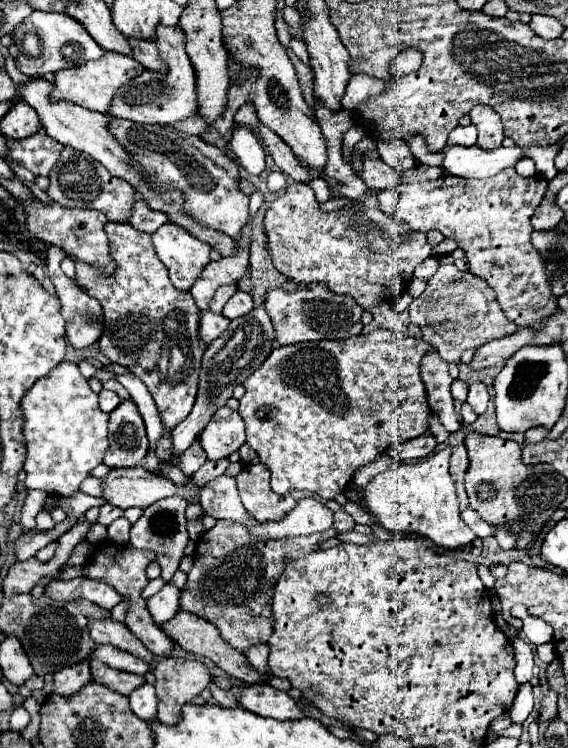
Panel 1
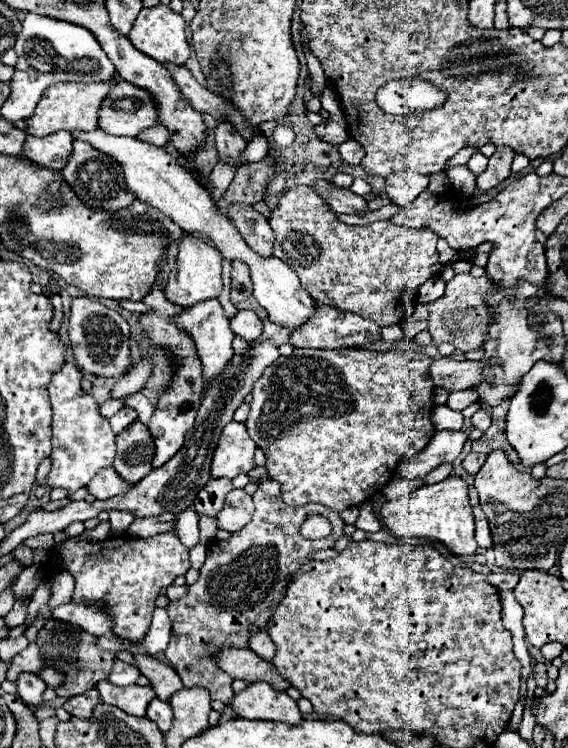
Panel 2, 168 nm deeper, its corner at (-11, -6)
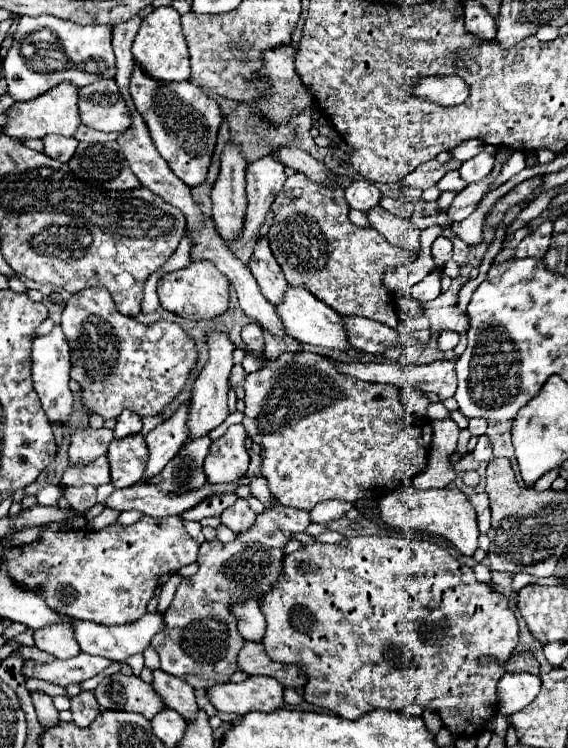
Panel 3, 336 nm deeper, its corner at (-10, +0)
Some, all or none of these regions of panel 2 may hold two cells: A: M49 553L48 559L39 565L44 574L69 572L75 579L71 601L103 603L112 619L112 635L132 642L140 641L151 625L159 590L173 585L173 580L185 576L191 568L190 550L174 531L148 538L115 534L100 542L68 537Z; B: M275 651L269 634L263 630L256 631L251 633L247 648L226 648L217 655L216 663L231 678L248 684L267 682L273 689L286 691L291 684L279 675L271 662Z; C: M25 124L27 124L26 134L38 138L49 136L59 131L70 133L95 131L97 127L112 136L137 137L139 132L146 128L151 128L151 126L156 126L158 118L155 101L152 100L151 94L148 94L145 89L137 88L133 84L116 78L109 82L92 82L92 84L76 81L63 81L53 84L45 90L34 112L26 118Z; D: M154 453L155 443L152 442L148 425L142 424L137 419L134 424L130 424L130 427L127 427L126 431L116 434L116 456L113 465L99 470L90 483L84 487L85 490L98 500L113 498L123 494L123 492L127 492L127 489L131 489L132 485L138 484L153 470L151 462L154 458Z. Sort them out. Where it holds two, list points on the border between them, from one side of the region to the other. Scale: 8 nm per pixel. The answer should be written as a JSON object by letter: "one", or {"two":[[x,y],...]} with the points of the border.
{"A":"one","B":{"two":[[247,647],[263,659],[270,661]]},"C":{"two":[[118,79],[108,90],[99,105],[96,118],[98,126]]},"D":{"two":[[111,467],[121,476],[131,485]]}}

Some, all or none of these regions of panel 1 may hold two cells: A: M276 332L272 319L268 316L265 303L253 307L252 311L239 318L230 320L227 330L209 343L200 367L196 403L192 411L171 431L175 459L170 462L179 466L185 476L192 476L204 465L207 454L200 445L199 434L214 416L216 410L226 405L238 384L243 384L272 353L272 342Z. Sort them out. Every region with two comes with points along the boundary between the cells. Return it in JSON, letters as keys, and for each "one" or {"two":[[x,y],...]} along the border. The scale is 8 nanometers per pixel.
{"A":{"two":[[198,439],[178,456],[176,459],[177,464]]}}

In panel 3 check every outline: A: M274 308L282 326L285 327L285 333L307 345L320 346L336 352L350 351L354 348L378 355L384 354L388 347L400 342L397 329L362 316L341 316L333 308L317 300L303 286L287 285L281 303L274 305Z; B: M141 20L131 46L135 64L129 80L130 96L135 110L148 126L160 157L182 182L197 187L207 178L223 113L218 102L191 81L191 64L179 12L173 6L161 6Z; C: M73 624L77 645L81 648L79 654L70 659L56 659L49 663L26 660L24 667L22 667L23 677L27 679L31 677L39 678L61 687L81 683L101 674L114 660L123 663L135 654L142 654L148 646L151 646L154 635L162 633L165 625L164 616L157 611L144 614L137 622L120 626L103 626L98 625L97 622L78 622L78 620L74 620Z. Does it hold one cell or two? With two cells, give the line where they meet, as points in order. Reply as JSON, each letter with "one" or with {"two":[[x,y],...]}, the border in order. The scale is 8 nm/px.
{"A":{"two":[[341,316],[340,319],[347,336],[347,341],[352,347]]},"B":{"two":[[135,63],[146,73],[158,80],[190,80]]},"C":{"two":[[81,651],[102,655],[111,661]]}}

